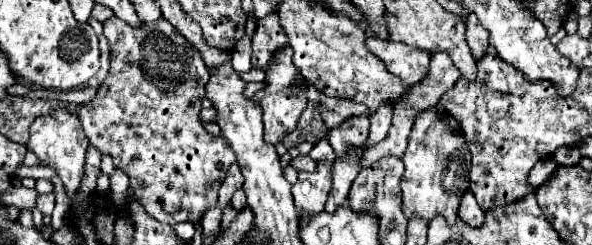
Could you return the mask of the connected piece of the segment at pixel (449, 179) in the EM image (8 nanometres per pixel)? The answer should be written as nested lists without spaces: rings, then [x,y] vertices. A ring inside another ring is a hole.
[[[436,107],[424,109],[416,115],[402,163],[406,167],[400,181],[404,217],[420,217],[430,223],[436,215],[442,215],[448,223],[456,223],[460,199],[464,191],[468,191],[470,155],[464,135],[452,133],[452,129],[440,119]]]

